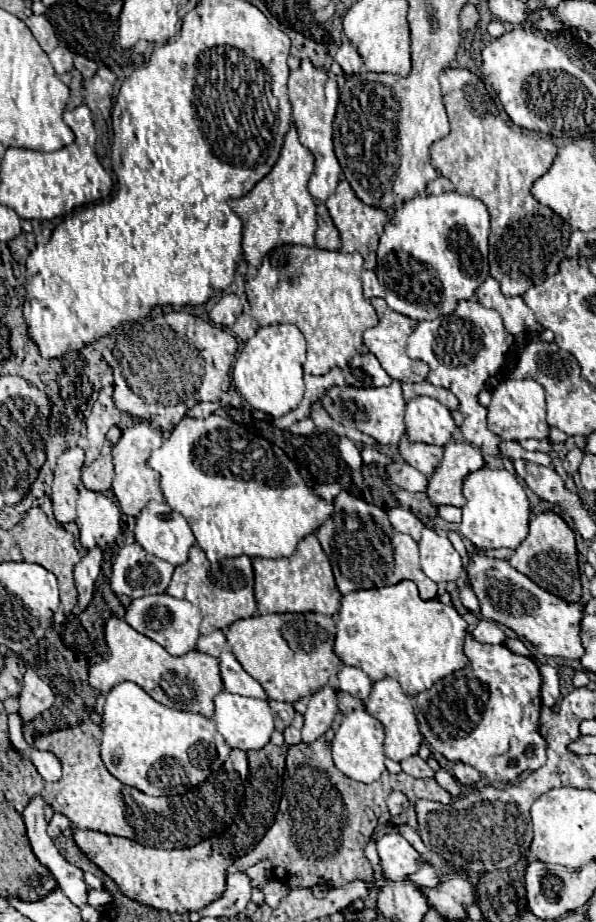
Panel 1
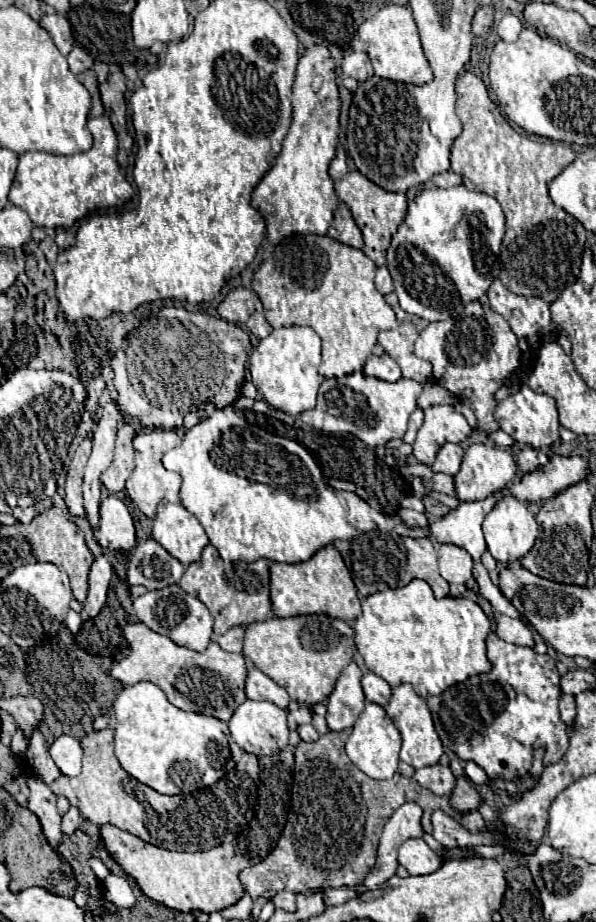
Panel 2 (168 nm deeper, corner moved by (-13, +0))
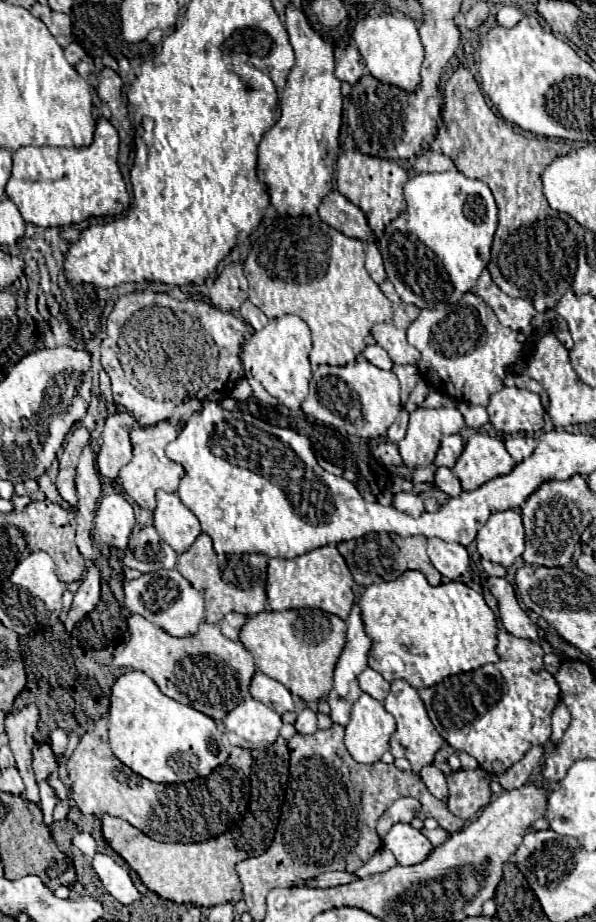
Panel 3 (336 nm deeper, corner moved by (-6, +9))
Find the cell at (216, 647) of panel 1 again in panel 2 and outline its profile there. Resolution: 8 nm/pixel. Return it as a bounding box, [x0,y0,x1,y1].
[215,626,245,652]

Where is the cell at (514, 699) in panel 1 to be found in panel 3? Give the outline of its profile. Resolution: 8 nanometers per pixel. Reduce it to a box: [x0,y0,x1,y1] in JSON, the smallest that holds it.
[418,628,560,775]

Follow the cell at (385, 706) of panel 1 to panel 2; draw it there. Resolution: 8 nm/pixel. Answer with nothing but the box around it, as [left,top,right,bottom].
[385,684,443,770]

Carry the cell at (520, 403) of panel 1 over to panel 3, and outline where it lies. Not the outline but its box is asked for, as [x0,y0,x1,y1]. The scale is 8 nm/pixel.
[490,387,544,433]

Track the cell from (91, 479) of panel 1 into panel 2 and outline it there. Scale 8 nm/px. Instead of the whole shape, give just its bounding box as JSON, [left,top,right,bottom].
[101,424,135,492]

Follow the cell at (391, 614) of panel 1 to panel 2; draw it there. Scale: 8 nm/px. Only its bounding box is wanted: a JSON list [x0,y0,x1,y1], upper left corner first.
[355,580,493,698]

